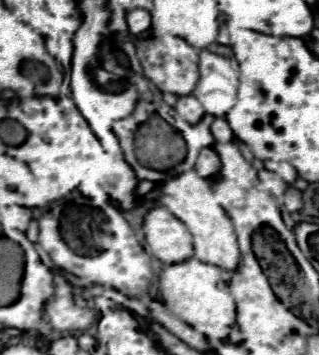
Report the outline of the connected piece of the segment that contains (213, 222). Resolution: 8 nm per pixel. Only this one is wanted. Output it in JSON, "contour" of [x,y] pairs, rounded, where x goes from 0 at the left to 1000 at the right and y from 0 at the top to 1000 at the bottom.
{"contour":[[[611,479],[574,485],[555,501],[530,501],[498,524],[492,563],[517,592],[530,592],[549,614],[561,614],[580,631],[580,642],[592,648],[592,659],[605,670],[605,699],[611,699],[618,732],[705,755],[705,761],[743,755],[755,715],[743,699],[730,625],[699,597],[699,586],[668,563],[668,535],[649,507],[624,501]]]}

